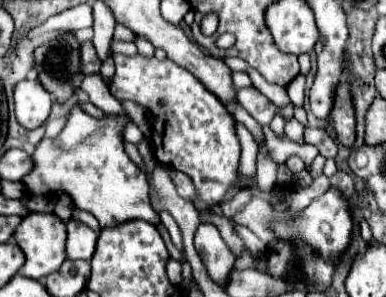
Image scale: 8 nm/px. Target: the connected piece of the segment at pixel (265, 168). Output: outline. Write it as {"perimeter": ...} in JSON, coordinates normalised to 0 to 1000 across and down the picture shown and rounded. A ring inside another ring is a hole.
{"perimeter":[[[679,492],[668,512],[663,613],[668,613],[668,633],[679,646],[699,646],[710,633],[710,613],[715,613],[715,559],[710,559],[710,545],[689,539],[689,492]]]}

